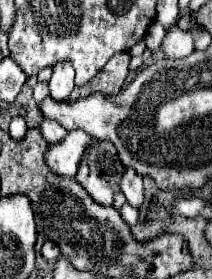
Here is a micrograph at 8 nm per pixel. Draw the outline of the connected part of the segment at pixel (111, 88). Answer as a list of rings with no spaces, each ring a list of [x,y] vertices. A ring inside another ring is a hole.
[[[122,52],[122,54],[116,54],[108,60],[108,64],[102,68],[102,72],[92,78],[92,82],[88,82],[86,86],[82,88],[76,88],[72,94],[70,94],[70,102],[78,100],[78,98],[86,98],[88,94],[104,94],[104,96],[116,96],[120,90],[122,90],[122,84],[128,76],[128,62],[130,62],[130,54],[128,52]]]

